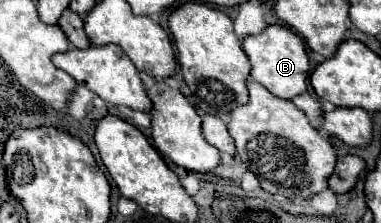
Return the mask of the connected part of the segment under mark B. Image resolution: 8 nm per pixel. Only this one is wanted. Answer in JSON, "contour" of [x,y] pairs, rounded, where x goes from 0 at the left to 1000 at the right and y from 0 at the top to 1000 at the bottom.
{"contour":[[[706,112],[690,148],[638,175],[638,220],[659,274],[659,354],[701,390],[722,435],[769,444],[806,408],[811,247],[795,175],[743,112]]]}

